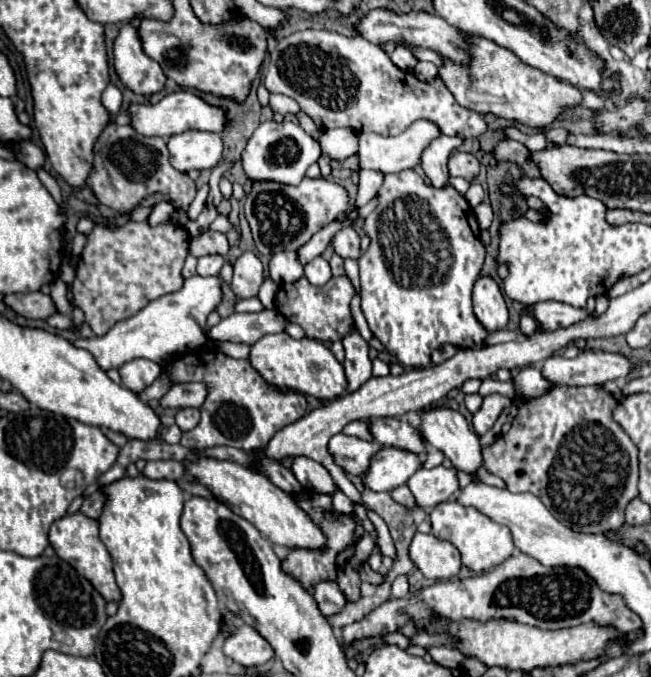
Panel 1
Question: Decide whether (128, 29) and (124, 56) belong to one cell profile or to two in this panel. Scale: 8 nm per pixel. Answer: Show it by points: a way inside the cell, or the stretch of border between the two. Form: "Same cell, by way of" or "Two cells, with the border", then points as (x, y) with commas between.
Same cell, by way of (125, 43)

